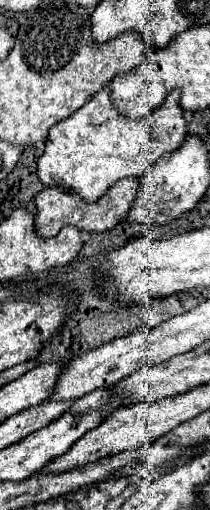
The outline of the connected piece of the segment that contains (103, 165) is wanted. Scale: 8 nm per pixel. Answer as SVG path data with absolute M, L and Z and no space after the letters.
M103 88L83 108L49 130L45 152L37 162L37 176L45 186L69 188L85 202L97 202L115 182L149 172L163 154L177 150L185 136L187 124L179 108L179 92L173 90L153 114L127 120L113 108L109 88Z

